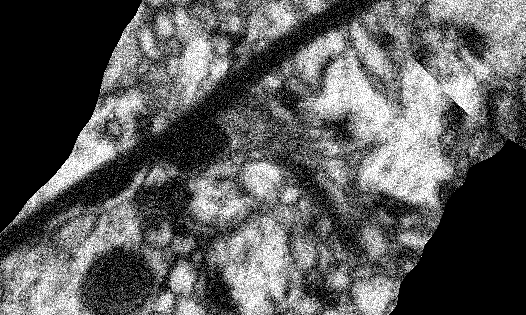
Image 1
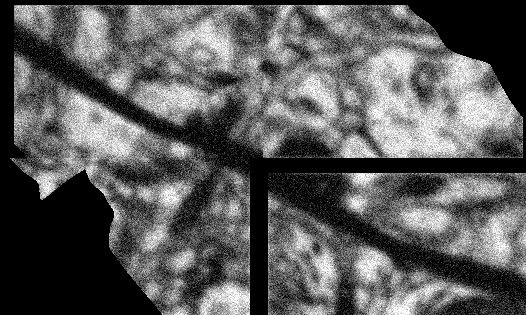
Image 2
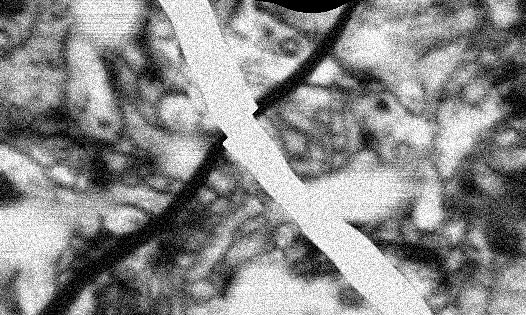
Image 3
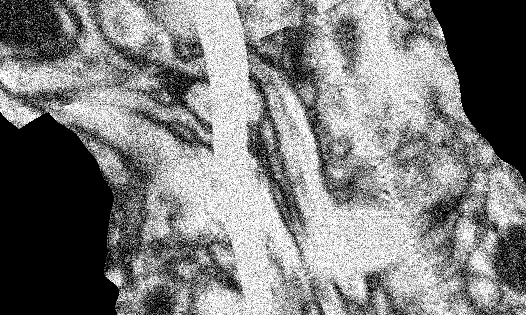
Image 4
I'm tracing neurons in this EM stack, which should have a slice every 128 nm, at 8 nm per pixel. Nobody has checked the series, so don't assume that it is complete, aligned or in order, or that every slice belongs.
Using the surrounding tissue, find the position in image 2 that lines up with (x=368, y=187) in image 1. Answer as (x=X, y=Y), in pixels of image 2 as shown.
(x=167, y=166)

